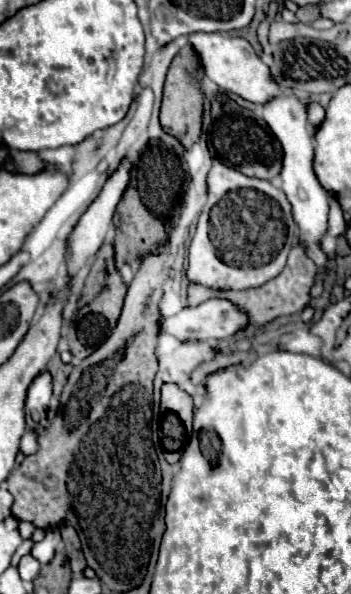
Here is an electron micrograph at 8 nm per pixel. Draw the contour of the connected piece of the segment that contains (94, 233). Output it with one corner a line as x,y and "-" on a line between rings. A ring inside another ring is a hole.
123,158
121,164
117,166
117,170
113,170
113,172
109,174
109,178
107,178
103,190
99,192
99,196
89,204
87,212
79,218
77,226
73,228
73,232
71,232
71,236
69,236
69,244
67,244
67,248
69,248
69,258
67,258
67,276
69,276
69,280
77,276
77,272
85,266
87,258
93,256
93,254
99,250
99,246
103,244
103,238
107,236
109,226
111,226
111,218
113,218
115,206
117,206
117,202
121,200
121,194
125,192
125,188
127,188
127,184
129,184
129,172
131,172
131,168
133,168
131,160
129,160
129,158

